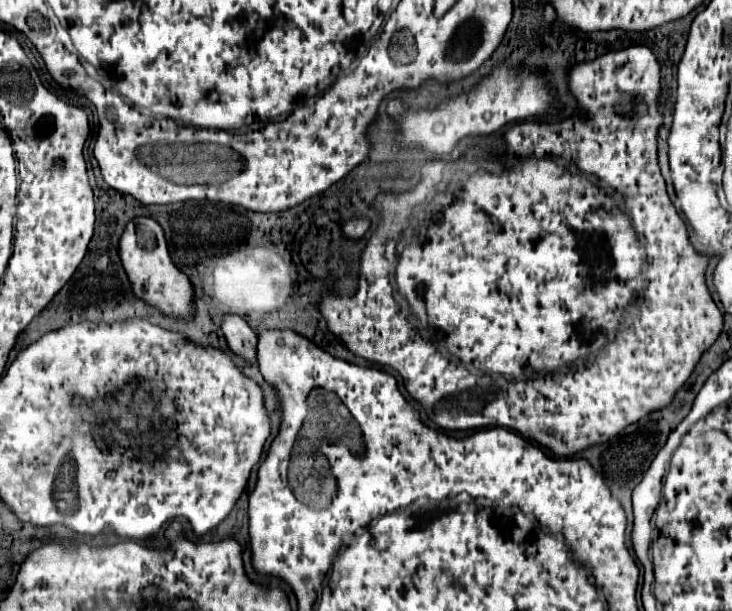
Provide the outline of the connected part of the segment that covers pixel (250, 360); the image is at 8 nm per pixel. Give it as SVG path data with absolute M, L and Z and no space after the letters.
M235 314L223 318L223 334L227 338L229 348L241 356L247 364L257 364L257 334L255 330Z

